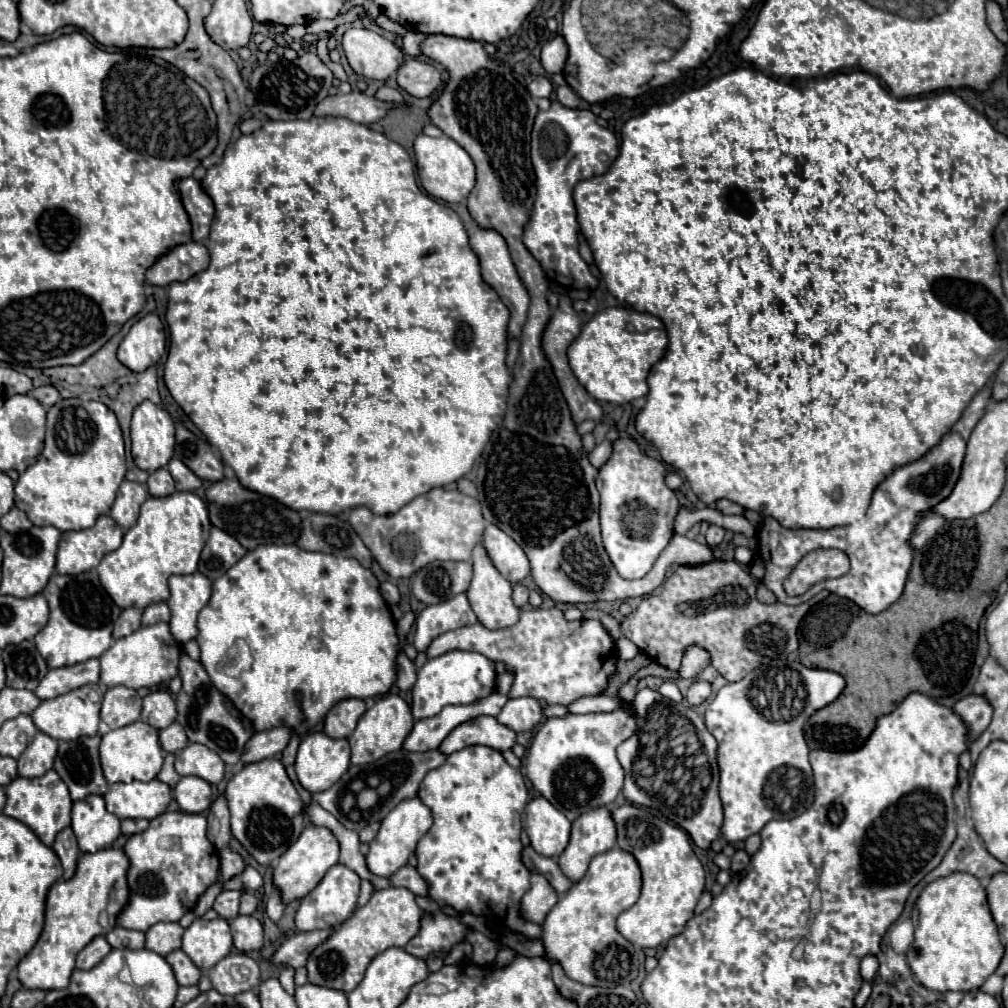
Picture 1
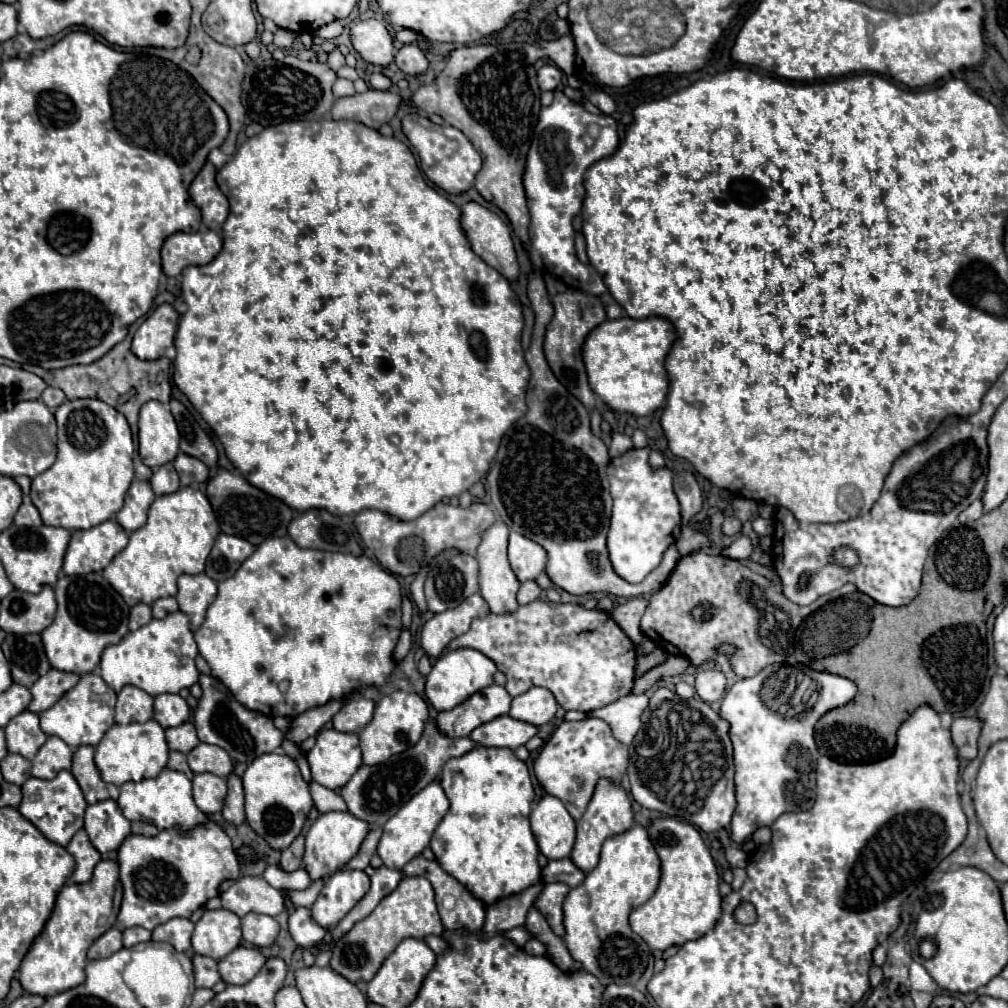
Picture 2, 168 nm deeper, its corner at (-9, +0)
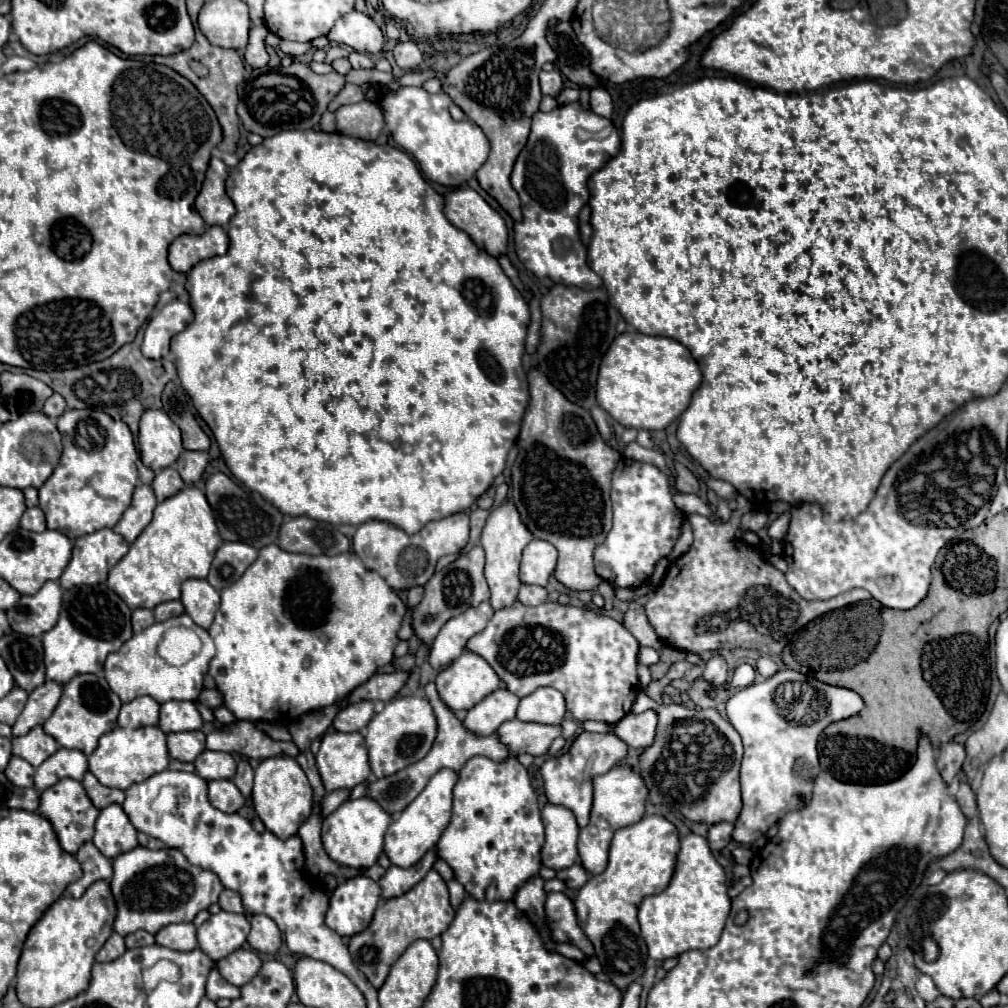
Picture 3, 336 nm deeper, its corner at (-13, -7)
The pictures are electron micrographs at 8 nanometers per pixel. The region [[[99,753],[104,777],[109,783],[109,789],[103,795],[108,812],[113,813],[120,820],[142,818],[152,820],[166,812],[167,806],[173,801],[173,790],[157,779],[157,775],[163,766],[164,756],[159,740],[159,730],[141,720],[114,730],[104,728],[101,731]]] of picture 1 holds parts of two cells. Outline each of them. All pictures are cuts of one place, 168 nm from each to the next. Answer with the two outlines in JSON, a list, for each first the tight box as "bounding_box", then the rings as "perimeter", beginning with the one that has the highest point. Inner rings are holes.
[{"bounding_box":[99,720,164,784],"perimeter":[[[138,720],[118,729],[102,729],[99,747],[100,763],[109,784],[140,780],[150,782],[157,779],[163,766],[164,752],[159,740],[159,730]]]},{"bounding_box":[103,779,173,820],"perimeter":[[[158,779],[150,782],[133,780],[109,784],[103,799],[106,810],[120,820],[152,820],[166,812],[173,801],[173,790]]]}]

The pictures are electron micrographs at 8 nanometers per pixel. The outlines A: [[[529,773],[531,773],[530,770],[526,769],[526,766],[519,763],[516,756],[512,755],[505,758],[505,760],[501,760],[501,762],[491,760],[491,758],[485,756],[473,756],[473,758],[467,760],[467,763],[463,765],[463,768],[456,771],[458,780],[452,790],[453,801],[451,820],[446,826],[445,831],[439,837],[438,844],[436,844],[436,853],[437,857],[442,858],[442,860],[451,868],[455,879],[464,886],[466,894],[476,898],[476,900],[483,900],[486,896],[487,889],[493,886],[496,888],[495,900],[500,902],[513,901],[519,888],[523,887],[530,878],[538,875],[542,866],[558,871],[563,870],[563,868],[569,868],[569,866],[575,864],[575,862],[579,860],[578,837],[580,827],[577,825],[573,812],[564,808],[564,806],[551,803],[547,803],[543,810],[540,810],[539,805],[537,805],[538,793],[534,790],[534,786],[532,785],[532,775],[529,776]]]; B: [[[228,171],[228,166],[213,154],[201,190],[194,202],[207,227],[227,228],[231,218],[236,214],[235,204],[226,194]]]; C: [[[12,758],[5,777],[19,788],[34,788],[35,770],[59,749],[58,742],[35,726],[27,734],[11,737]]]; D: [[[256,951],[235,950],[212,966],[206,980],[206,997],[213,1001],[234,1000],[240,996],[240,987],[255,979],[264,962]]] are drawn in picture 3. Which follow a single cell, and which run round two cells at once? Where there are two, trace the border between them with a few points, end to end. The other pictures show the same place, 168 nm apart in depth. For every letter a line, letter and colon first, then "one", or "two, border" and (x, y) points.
A: two, border (540, 810), (539, 815), (544, 837), (540, 848), (542, 865)
B: one
C: two, border (12, 755), (22, 757), (35, 769)
D: two, border (215, 964), (218, 973), (228, 983), (239, 987)

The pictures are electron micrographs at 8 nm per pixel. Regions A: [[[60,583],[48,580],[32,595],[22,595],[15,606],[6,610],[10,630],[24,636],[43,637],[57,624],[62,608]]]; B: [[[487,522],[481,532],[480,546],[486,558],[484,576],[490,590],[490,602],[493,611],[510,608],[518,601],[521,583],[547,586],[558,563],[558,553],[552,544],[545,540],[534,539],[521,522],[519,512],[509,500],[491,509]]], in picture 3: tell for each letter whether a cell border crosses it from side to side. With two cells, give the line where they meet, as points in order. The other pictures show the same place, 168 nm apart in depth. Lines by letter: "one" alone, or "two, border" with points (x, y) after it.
A: one
B: two, border (533, 539), (522, 549), (518, 574), (521, 582)

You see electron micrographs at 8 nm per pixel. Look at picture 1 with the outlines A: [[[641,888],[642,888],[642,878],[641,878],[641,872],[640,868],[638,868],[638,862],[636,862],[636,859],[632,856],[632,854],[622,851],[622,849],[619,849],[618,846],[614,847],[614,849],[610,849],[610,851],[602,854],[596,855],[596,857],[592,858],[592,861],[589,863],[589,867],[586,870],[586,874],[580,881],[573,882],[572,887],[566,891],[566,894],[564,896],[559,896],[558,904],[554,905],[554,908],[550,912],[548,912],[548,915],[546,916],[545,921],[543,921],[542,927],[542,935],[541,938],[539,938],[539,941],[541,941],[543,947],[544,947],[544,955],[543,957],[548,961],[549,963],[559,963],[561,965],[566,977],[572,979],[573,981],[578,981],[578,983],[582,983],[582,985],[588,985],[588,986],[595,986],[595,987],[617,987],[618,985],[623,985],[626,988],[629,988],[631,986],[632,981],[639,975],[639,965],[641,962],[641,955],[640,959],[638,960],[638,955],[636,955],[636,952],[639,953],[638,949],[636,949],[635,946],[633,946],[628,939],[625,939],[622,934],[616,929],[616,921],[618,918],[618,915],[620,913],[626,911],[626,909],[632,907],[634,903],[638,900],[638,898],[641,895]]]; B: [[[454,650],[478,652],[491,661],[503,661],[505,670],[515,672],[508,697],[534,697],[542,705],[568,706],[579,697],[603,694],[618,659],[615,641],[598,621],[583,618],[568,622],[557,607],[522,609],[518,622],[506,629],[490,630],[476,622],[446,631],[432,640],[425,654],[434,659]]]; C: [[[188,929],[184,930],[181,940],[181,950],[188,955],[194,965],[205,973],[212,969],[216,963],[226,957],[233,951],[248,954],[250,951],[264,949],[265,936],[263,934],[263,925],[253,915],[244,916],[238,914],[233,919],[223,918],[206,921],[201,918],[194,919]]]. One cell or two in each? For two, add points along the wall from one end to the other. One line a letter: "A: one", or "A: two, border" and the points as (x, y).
A: one
B: one
C: two, border (227, 920), (231, 935), (234, 950)

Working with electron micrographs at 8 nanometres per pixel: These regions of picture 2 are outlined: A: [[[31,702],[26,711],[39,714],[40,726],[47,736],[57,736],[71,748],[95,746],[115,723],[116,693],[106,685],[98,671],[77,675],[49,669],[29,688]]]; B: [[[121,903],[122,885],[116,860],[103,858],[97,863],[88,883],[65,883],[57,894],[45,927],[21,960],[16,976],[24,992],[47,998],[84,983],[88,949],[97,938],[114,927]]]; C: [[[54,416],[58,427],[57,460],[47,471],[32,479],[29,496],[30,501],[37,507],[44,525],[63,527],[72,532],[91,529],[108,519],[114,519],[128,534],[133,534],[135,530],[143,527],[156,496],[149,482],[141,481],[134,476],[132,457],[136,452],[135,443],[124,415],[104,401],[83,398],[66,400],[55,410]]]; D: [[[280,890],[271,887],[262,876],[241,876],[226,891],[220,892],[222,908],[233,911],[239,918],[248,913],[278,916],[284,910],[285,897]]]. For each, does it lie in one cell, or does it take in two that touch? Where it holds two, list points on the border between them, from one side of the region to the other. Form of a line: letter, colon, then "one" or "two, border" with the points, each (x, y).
A: two, border (80, 676), (71, 688), (49, 708), (46, 708), (39, 714)
B: one
C: two, border (134, 477), (126, 491), (123, 504), (113, 518)
D: one

